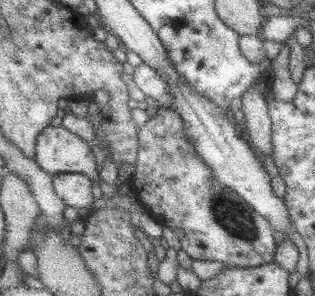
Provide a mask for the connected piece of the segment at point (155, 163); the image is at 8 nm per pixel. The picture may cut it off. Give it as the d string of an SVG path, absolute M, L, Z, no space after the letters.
M160 107L156 116L150 117L144 127L139 128L136 172L129 180L137 200L144 204L162 226L168 226L176 233L181 242L181 249L193 259L225 262L232 267L244 268L272 263L277 247L274 242L275 230L238 194L224 188L225 186L217 181L213 176L213 170L202 160L192 142L188 142L180 115L172 109Z

